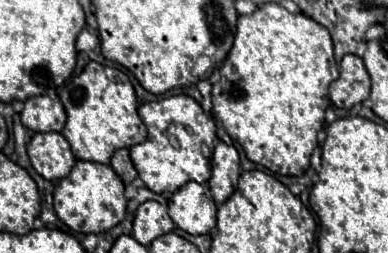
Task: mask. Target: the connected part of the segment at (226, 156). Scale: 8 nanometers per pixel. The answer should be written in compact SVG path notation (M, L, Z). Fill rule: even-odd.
M217 142L211 158L213 176L209 180L209 188L213 194L213 200L217 204L223 204L237 188L237 180L241 176L239 166L239 154L235 146L229 146L225 142Z

